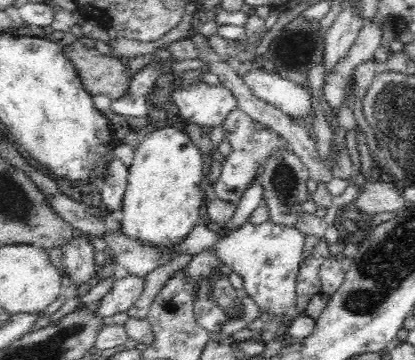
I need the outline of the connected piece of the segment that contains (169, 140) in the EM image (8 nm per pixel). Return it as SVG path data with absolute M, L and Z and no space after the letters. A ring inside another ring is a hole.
M166 126L145 134L128 167L128 185L120 208L123 218L119 230L129 239L151 244L161 251L173 249L188 238L199 220L201 206L205 204L201 180L203 155L185 131Z

